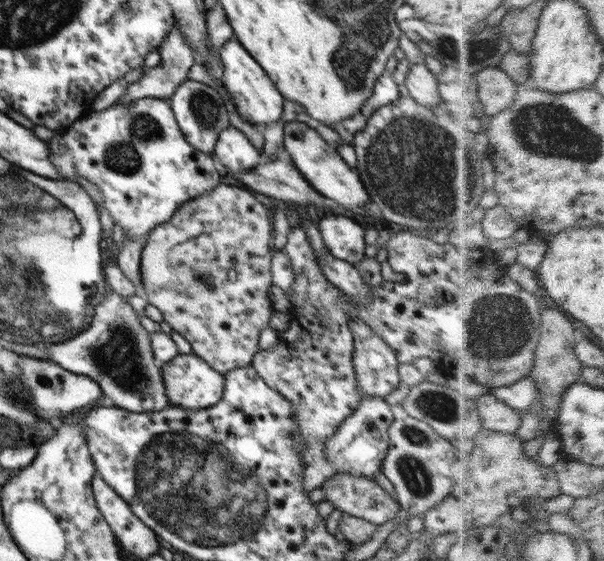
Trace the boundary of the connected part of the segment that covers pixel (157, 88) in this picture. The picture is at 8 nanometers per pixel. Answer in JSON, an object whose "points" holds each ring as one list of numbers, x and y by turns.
{"points":[[176,23,174,28,169,32,169,35,165,38,164,43,159,47,159,53,161,55,159,65,151,69,146,69,142,78,129,85,127,92,119,100,115,100,115,104,111,107,115,107,115,105,129,105,131,101,144,98,170,99,175,94,177,88,188,79,187,74,192,65,201,63,201,58,188,46,188,43,186,43,185,38,180,32,180,27]]}

